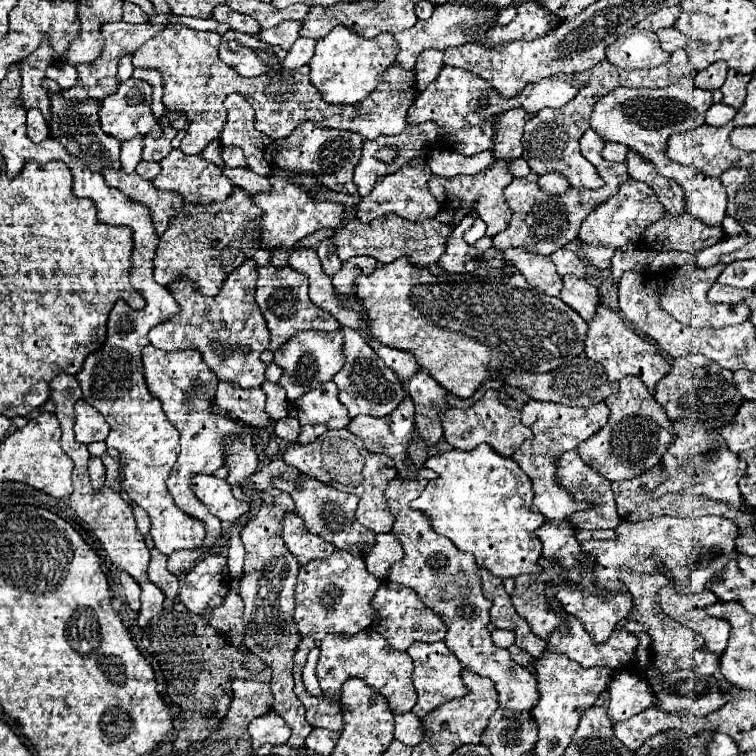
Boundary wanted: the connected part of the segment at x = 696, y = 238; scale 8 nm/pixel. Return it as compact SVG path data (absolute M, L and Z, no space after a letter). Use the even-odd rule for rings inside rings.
M683 211L677 217L665 213L659 221L645 229L645 243L655 251L691 251L697 253L705 247L717 243L721 235L721 227L707 227L703 221Z

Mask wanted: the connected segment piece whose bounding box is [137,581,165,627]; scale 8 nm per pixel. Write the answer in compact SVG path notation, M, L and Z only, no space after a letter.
M151 581L141 583L141 611L137 619L141 627L145 627L145 623L163 609L163 601L165 595L157 589L157 585L153 585Z

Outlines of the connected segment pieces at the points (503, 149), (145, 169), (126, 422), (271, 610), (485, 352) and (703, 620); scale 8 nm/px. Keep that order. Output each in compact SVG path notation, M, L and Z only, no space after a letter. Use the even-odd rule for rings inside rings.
M511 109L497 117L497 133L495 133L495 147L493 147L495 157L499 157L503 161L521 157L523 125L531 117L533 117L533 113L527 113L523 109Z
M141 161L139 165L137 165L137 169L135 169L143 179L155 179L159 173L161 173L161 167L159 167L159 163L155 163L155 161Z
M87 165L79 167L81 169L77 173L85 173L85 189L79 189L77 197L93 199L100 222L125 225L133 231L133 287L143 295L147 305L139 311L133 311L124 300L118 299L107 319L105 343L83 361L83 367L75 377L83 389L83 399L99 409L99 413L111 425L111 433L105 443L107 447L115 447L125 459L123 487L131 501L143 507L151 517L151 537L155 541L155 549L165 555L181 549L199 549L205 539L205 525L201 525L201 521L195 517L181 513L165 485L169 471L177 461L177 453L181 451L179 433L165 417L161 403L149 393L141 365L141 351L145 345L149 345L147 333L155 325L177 315L181 309L167 287L153 281L153 255L159 243L159 235L153 229L153 219L149 217L149 209L145 209L145 205L129 201L129 197L121 195L117 189L107 187L101 173L91 171Z
M271 457L251 477L251 481L257 489L267 491L275 497L275 505L273 507L263 505L257 511L257 515L241 531L241 541L245 545L247 559L245 559L245 567L243 567L243 577L239 581L239 589L241 589L243 603L245 603L243 621L245 621L247 649L251 653L255 653L257 657L261 657L273 671L273 679L271 679L273 707L271 709L279 717L283 717L285 723L291 727L291 737L287 743L293 747L303 747L303 741L311 733L313 727L305 719L305 707L293 693L293 649L297 647L297 639L301 639L297 623L293 621L293 605L295 605L293 593L295 593L295 585L297 585L299 563L281 539L283 513L291 511L295 505L287 493L283 493L271 485L273 477L281 475L287 479L287 477L293 477L295 473L299 473L299 471L285 465L281 457Z
M399 257L397 261L377 267L371 275L361 275L361 283L357 285L357 297L361 299L367 317L371 319L371 335L375 339L379 339L383 345L389 347L397 347L397 349L405 349L405 351L413 351L417 357L417 363L425 369L429 369L431 377L449 393L461 397L461 399L469 399L485 381L489 379L497 379L505 369L513 371L513 369L521 369L521 371L529 371L529 373L549 373L553 369L557 369L559 365L567 363L569 359L577 357L583 353L585 347L585 337L587 337L587 323L579 317L579 313L573 313L573 309L569 309L569 305L565 305L559 297L549 297L539 293L537 289L533 289L525 277L521 273L511 273L511 275L483 275L483 273L465 273L465 275L433 275L429 269L419 269L417 265L409 265L407 257Z
M667 585L659 591L659 603L667 617L679 621L681 625L701 635L703 649L709 649L709 653L717 653L717 655L725 651L731 625L727 621L721 621L705 613L707 605L717 603L717 597L713 593L703 591L693 595L679 595L673 589L673 585Z

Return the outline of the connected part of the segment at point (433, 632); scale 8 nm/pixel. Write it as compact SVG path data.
M381 583L375 597L371 599L371 605L375 609L375 619L371 627L377 629L393 645L393 649L405 651L413 641L425 641L425 643L443 641L447 633L447 627L441 621L441 617L437 617L433 611L421 605L417 593L413 593L413 589L409 587L401 587L395 583Z

